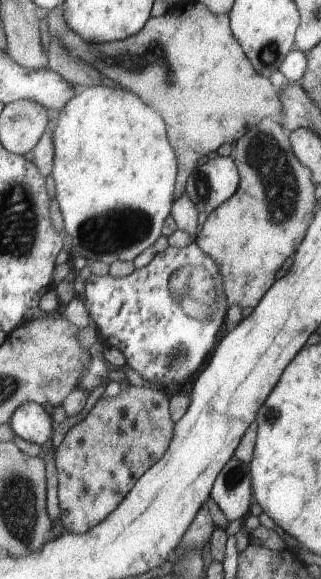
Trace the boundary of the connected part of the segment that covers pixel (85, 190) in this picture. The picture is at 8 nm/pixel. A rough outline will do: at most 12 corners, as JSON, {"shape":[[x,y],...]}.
{"shape":[[80,88],[52,175],[72,258],[160,238],[179,165],[136,93]]}

